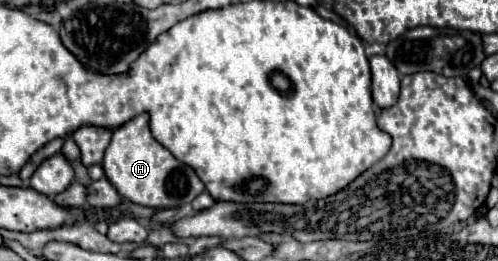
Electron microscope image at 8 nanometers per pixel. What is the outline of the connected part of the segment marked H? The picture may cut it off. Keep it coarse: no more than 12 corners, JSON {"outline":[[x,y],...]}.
{"outline":[[149,112],[115,128],[101,166],[123,198],[183,206],[205,190],[157,144]]}

